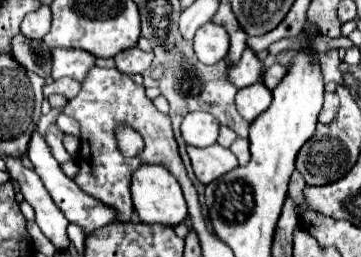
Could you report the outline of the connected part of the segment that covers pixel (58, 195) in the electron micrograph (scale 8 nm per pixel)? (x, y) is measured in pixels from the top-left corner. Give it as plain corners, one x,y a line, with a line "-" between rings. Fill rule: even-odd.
34,131
34,137
32,137
32,143
30,143
30,149
28,149
28,159
34,163
34,171
40,175
40,179
44,181
48,193
52,195
54,203
60,207
60,210
64,213
70,223
78,225
82,231
84,231
84,237
90,237
92,231
100,229
100,227
106,227
110,223
114,223
118,219
118,213
86,194
70,177
66,177
60,169
60,163
52,157
52,153
48,151
48,145
46,141
38,135
38,131

